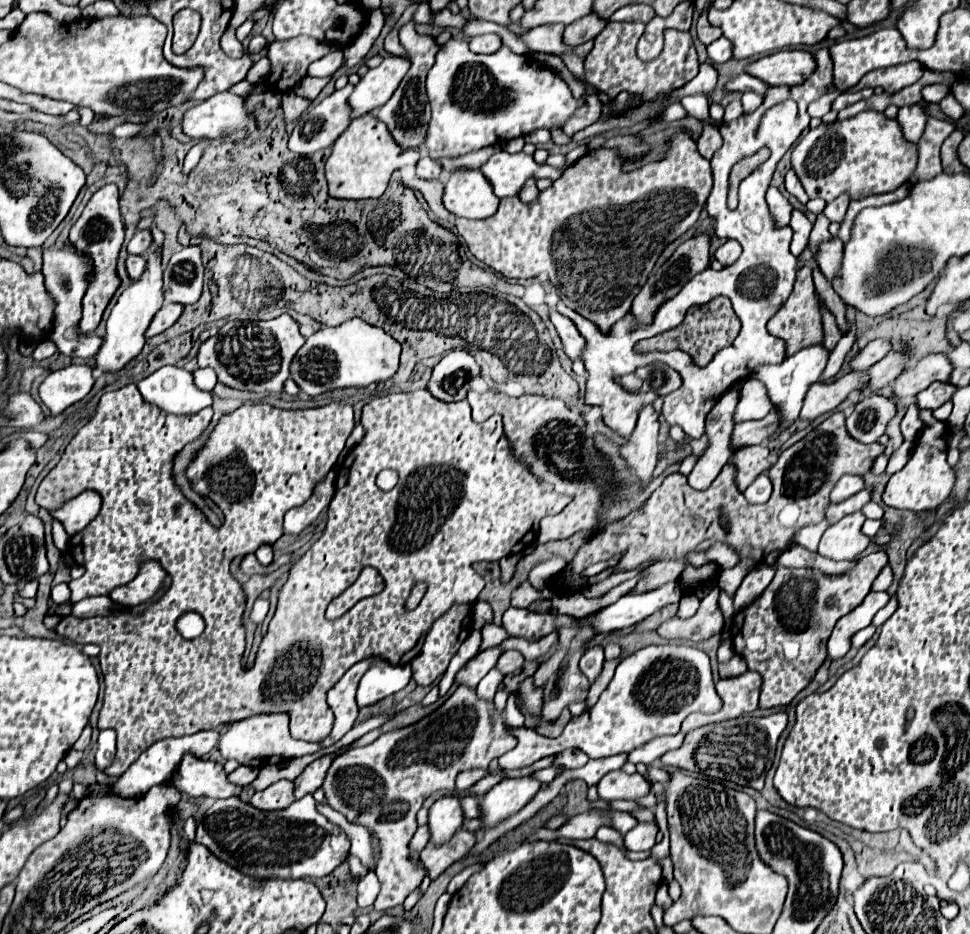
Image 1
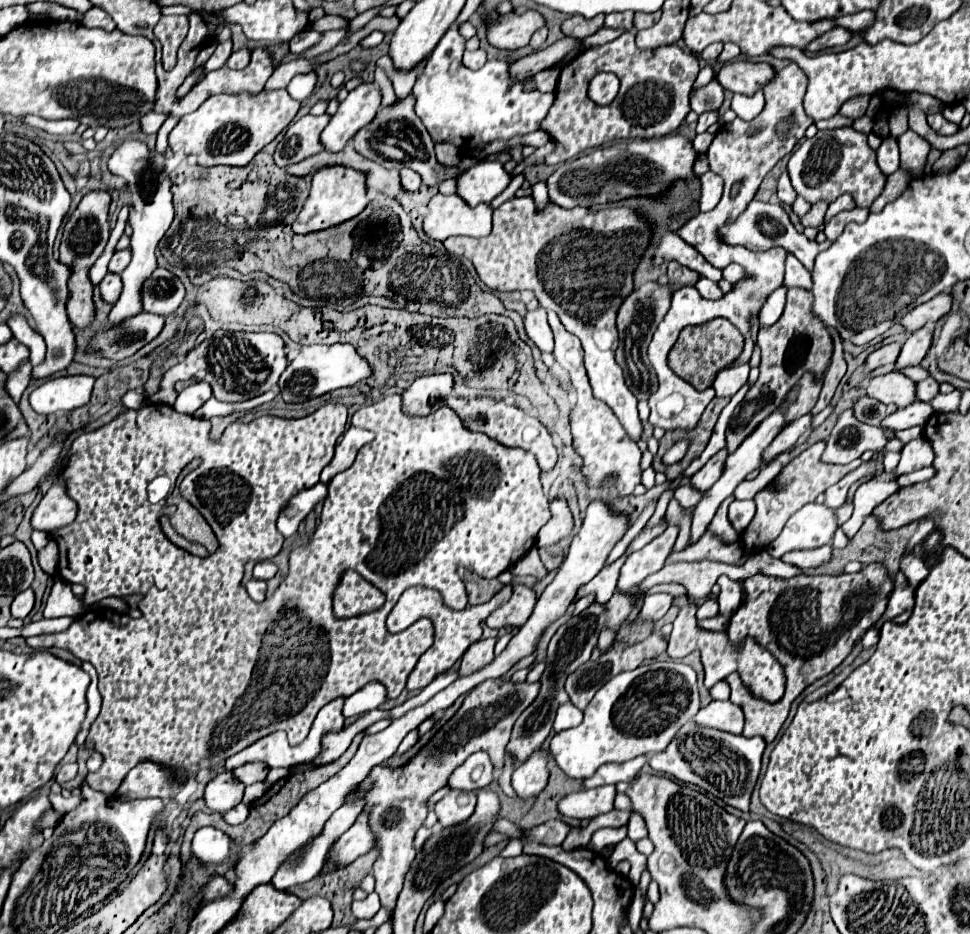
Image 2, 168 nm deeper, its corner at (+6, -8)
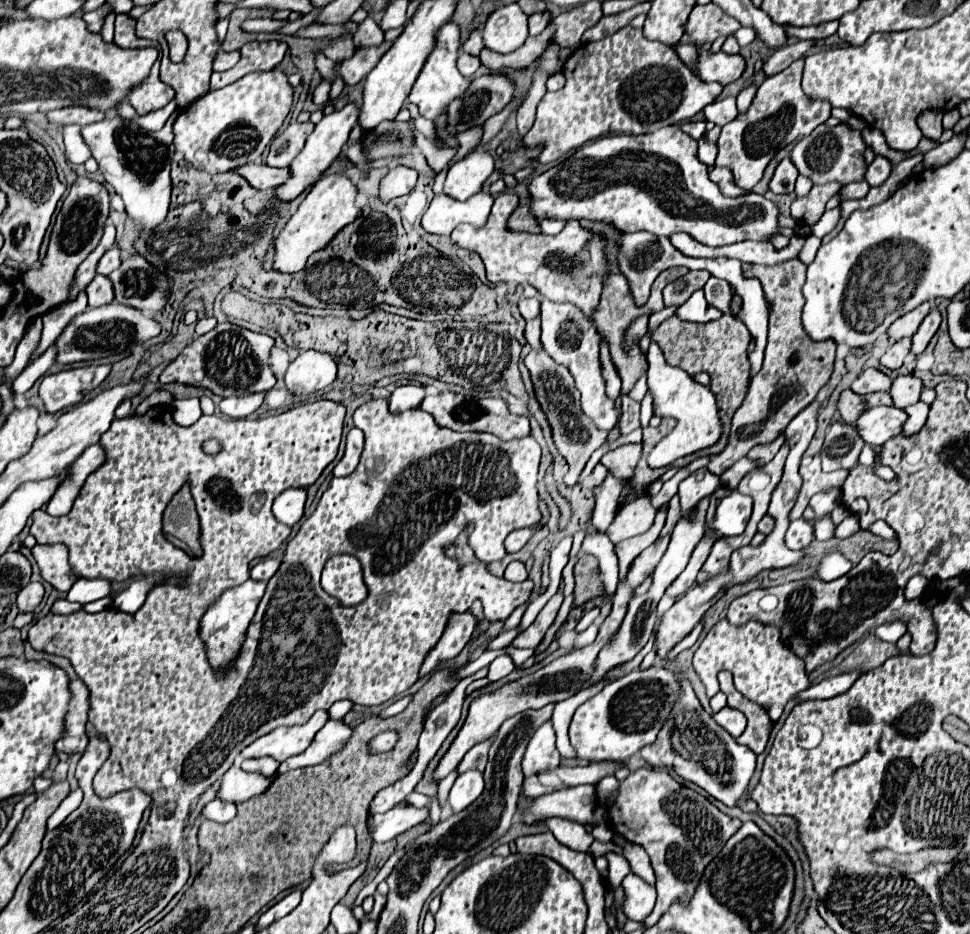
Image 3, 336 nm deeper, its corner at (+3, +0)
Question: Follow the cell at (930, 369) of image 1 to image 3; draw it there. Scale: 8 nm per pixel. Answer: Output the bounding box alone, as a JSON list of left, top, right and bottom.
[852,368,892,394]

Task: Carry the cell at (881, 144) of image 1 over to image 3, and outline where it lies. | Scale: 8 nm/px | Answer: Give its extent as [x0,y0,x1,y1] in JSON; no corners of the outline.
[792,124,868,186]

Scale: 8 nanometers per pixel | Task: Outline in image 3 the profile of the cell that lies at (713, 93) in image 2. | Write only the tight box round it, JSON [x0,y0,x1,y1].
[676,44,698,72]

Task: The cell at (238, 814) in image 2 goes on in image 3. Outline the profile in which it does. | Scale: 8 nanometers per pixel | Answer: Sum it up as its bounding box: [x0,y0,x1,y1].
[202,800,236,822]

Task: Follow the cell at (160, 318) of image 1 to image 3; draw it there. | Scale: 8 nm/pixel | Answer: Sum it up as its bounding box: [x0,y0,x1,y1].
[56,302,160,364]

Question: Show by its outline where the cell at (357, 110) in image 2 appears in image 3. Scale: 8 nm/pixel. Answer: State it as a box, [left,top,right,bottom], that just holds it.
[276,102,360,202]

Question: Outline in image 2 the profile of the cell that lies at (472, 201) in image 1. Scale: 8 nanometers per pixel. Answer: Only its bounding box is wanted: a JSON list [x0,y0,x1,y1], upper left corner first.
[423,194,491,242]

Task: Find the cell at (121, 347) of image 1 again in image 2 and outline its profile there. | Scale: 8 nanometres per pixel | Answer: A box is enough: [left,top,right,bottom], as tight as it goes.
[107,140,173,324]

